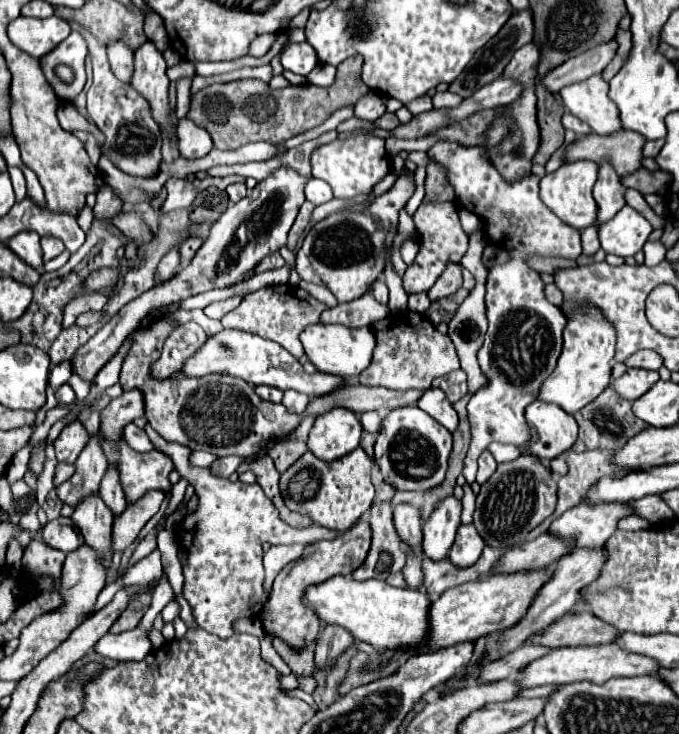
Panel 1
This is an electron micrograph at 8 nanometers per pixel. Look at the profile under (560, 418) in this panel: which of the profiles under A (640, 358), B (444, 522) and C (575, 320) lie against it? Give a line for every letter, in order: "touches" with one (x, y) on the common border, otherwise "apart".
A: apart
B: apart
C: touches (555, 405)

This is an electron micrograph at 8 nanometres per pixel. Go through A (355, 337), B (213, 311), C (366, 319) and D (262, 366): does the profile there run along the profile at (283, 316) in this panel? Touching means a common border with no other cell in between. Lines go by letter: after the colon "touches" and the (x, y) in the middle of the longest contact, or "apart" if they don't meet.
A: touches (302, 331)
B: touches (234, 309)
C: touches (322, 313)
D: touches (265, 339)

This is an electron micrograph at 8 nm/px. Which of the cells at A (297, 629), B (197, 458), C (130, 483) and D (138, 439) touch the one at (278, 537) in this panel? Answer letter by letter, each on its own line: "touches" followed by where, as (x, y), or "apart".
A: touches (323, 538)
B: touches (194, 464)
C: touches (167, 457)
D: touches (149, 439)

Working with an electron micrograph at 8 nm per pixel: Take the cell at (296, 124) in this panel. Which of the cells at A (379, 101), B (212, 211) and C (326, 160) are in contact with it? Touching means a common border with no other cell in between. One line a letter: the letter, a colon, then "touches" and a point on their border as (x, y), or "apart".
A: touches (361, 96)
B: apart
C: apart

